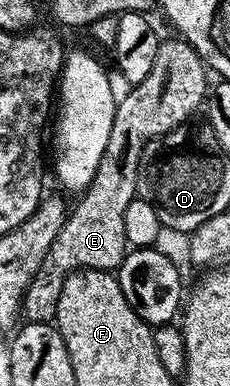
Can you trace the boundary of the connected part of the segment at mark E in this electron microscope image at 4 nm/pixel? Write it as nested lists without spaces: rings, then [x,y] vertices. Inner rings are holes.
[[[179,37],[165,38],[161,42],[158,54],[154,56],[154,69],[150,69],[141,83],[135,84],[128,96],[121,98],[116,104],[114,125],[110,129],[110,141],[106,141],[106,149],[102,153],[102,161],[98,161],[98,169],[90,181],[90,185],[79,196],[76,208],[66,215],[66,225],[54,237],[54,245],[50,245],[50,253],[42,261],[38,273],[33,277],[31,285],[24,294],[22,315],[30,323],[52,323],[56,318],[58,297],[62,297],[62,285],[72,276],[74,271],[110,271],[115,272],[120,263],[128,255],[130,244],[126,237],[126,209],[130,201],[138,196],[138,161],[142,157],[142,149],[151,139],[159,139],[167,131],[189,122],[196,110],[201,110],[210,91],[208,83],[209,68],[200,54]]]

